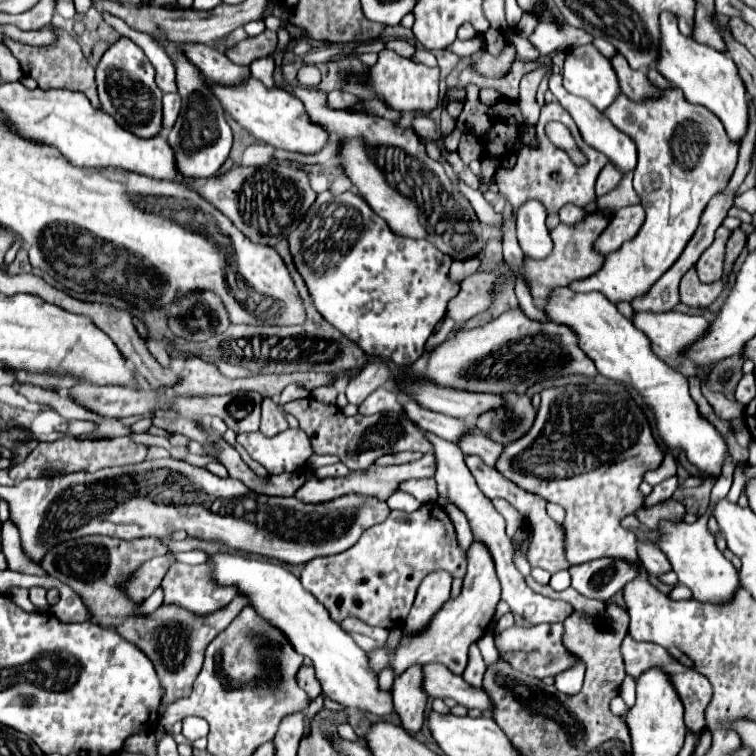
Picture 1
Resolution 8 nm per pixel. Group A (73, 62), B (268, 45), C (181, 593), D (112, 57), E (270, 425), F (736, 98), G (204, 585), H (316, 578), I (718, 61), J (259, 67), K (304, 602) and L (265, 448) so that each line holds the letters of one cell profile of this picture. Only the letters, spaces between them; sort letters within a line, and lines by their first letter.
A
B
C G
D
E
F I
H
J
K
L

